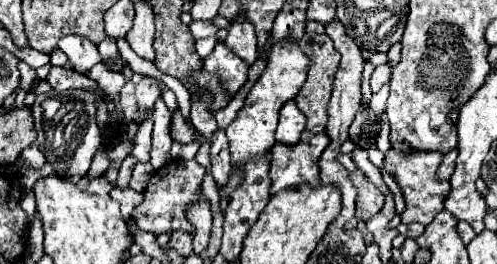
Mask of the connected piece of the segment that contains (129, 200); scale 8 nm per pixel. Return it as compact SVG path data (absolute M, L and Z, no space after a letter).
M115 187L115 189L111 191L111 197L115 197L115 199L119 201L119 205L121 205L121 215L123 215L123 219L125 219L125 223L129 223L133 209L143 201L143 193L137 193L137 191L133 191L133 189L117 189L117 187Z

